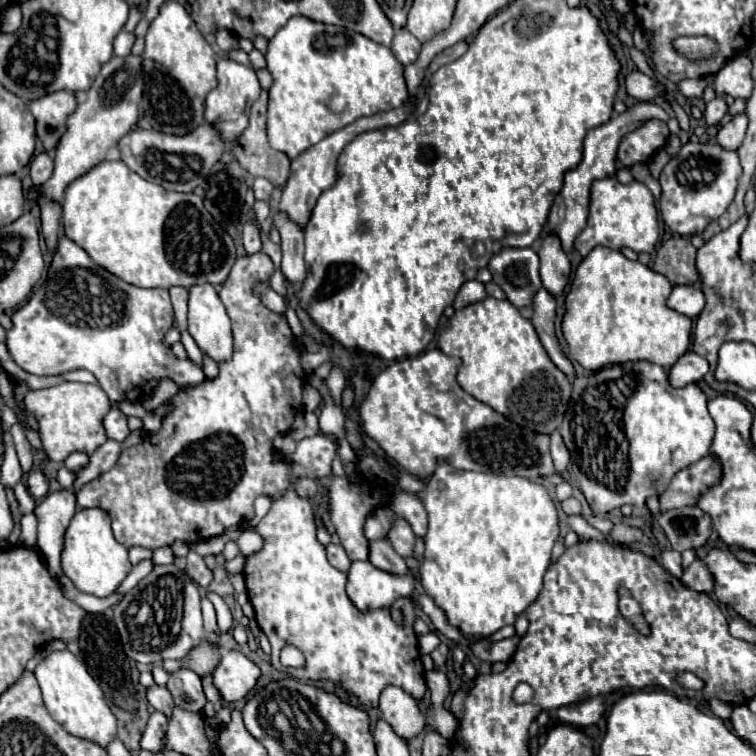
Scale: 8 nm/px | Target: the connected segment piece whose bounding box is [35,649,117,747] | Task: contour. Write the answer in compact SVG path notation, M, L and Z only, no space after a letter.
M69 649L51 651L41 663L35 667L35 677L39 681L45 707L49 715L71 735L83 737L89 741L95 741L103 747L117 735L115 715L111 713L101 687L95 683L95 679L87 673L85 665L77 655L73 655Z

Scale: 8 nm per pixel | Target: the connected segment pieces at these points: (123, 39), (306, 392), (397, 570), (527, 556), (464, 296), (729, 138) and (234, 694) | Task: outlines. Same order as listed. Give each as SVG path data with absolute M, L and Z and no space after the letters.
M121 31L121 33L117 35L117 39L115 39L115 45L113 45L113 55L115 55L115 57L129 55L131 47L133 47L133 33L125 33L125 31Z
M307 381L305 387L303 387L303 405L305 405L305 409L307 409L307 411L315 411L317 405L319 405L319 401L321 401L319 391Z
M379 539L379 541L371 541L369 543L371 549L369 549L369 559L371 559L371 565L381 569L381 571L387 571L387 573L393 573L393 575L405 575L407 573L407 565L405 565L405 559L399 557L391 543L387 539Z
M439 463L423 491L423 505L429 513L429 529L419 579L425 593L445 613L447 623L473 637L489 637L497 629L513 625L539 597L545 569L551 563L551 549L559 537L557 509L547 489L523 477L457 471L449 463Z
M473 279L473 281L467 281L467 283L461 285L461 289L459 289L457 297L455 297L453 307L455 309L463 309L463 307L467 307L471 303L477 303L477 301L483 301L483 299L487 299L485 285Z
M739 113L733 121L721 127L721 131L717 133L717 141L723 149L737 151L745 139L745 131L747 131L747 115Z
M227 651L221 655L219 665L213 671L213 683L219 689L225 703L243 699L261 675L259 667L239 651Z

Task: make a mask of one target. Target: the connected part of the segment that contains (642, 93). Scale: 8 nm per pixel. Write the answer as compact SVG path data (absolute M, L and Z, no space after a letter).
M631 71L625 75L625 87L631 97L637 101L653 101L657 95L661 95L661 85L657 85L651 77L647 77L641 71Z

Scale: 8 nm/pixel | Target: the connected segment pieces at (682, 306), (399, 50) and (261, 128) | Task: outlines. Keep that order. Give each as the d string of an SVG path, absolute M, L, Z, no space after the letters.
M675 285L667 299L667 307L689 319L695 319L705 307L705 297L695 285Z
M399 29L399 31L395 33L391 51L395 53L395 57L397 57L403 65L409 65L409 63L413 63L413 61L417 59L417 55L419 55L419 51L421 51L421 41L417 41L409 31Z
M261 91L259 101L251 105L249 127L235 141L235 157L245 171L253 177L265 177L275 187L287 183L289 159L285 153L275 151L265 133L265 113L267 113L267 91Z

